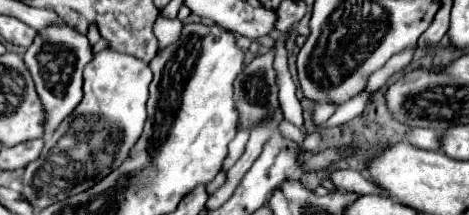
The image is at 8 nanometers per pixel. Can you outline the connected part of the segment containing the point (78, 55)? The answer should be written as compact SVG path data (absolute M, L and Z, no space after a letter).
M50 27L50 31L40 31L34 43L24 53L24 63L34 79L36 93L42 101L44 111L44 135L50 135L82 101L82 69L94 57L92 45L86 35L74 31L72 27Z

